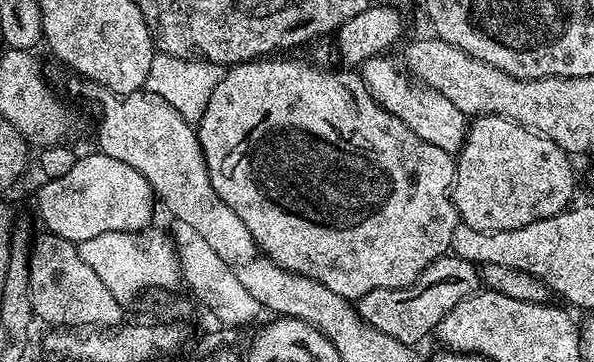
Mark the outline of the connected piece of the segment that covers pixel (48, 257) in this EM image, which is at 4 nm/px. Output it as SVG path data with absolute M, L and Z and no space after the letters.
M43 232L33 241L29 255L29 286L32 313L39 316L47 326L62 326L68 323L67 308L79 308L73 317L74 323L106 324L124 323L125 316L119 313L121 302L97 277L93 268L81 258L78 245L74 242Z

